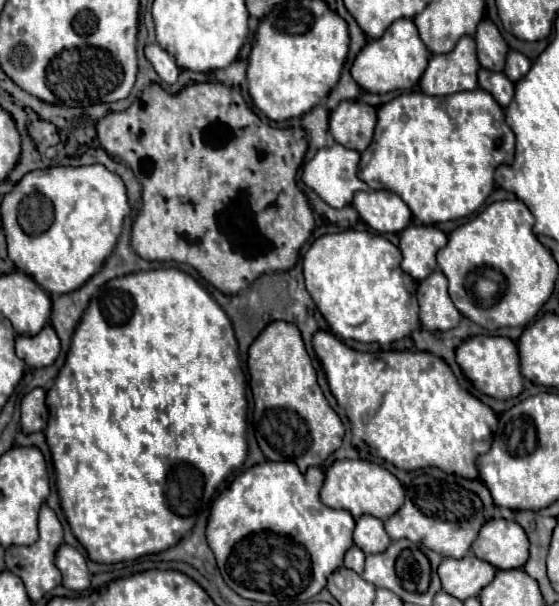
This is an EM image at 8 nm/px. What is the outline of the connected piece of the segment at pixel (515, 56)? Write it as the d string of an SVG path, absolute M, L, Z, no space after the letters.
M511 50L507 56L507 66L505 66L505 74L509 76L509 80L517 82L519 78L523 78L531 68L531 62L527 56L523 56L521 52Z

